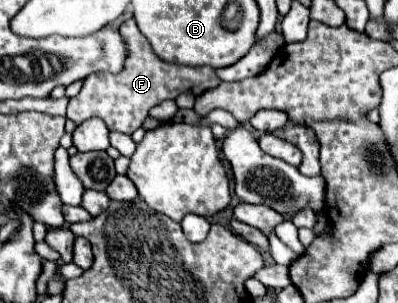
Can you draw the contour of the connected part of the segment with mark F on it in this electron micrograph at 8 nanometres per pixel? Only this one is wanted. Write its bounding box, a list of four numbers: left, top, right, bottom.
[68,19,222,135]

